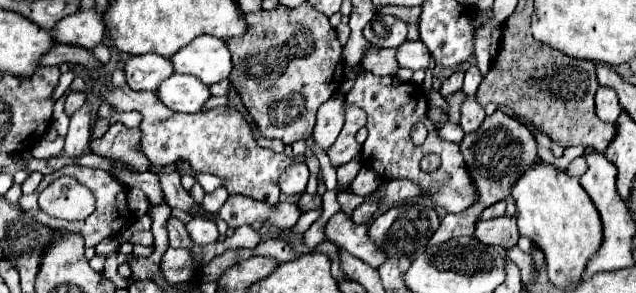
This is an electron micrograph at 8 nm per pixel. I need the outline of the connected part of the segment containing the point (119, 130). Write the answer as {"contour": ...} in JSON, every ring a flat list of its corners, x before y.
{"contour":[[115,123,107,129,107,133,91,143,91,151,103,157,121,159,133,171,149,171,149,161,141,155,141,131,129,129,123,123]]}

